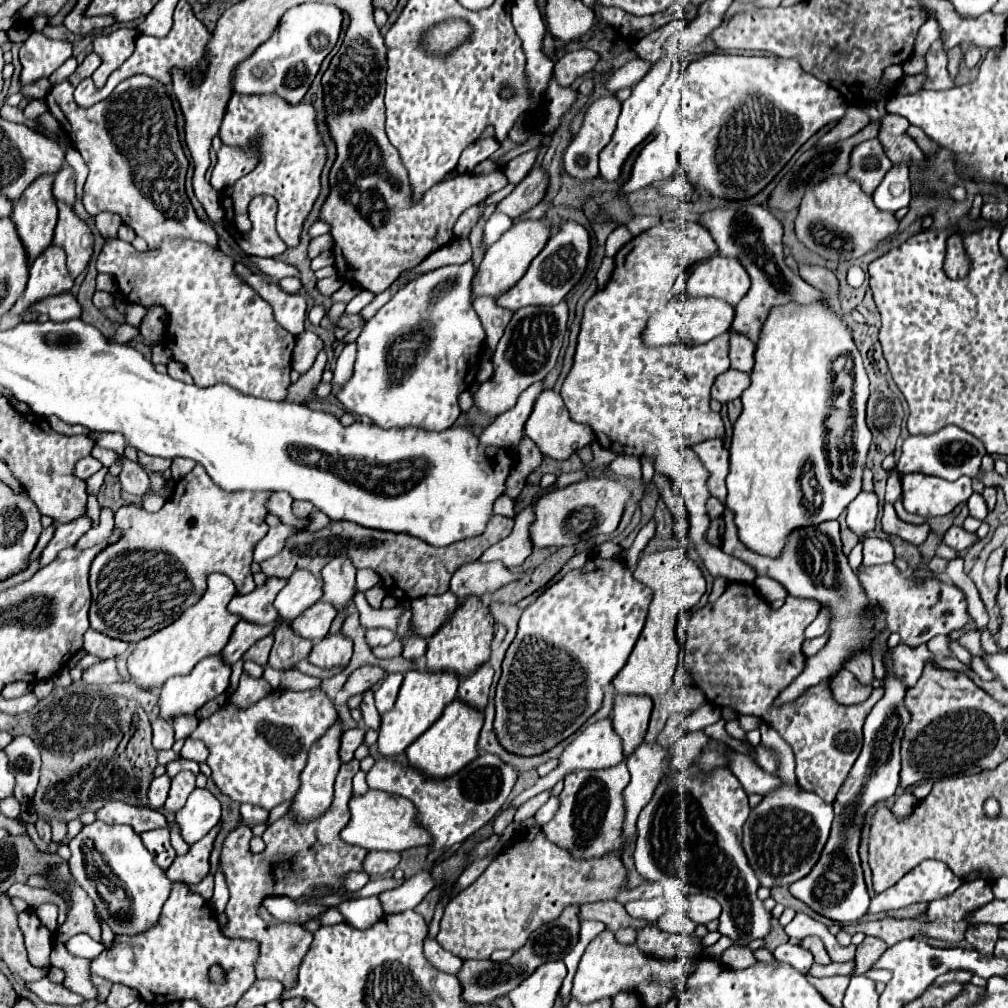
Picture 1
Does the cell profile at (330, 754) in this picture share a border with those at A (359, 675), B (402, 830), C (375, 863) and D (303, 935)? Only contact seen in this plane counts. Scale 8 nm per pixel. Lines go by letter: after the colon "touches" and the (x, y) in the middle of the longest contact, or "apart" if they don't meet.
A: apart
B: apart
C: apart
D: touches (329, 804)

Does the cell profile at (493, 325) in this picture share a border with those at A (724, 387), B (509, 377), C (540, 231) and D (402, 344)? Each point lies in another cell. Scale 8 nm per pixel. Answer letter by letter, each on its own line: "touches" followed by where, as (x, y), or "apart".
A: apart
B: touches (501, 335)
C: touches (485, 296)
D: touches (480, 321)

